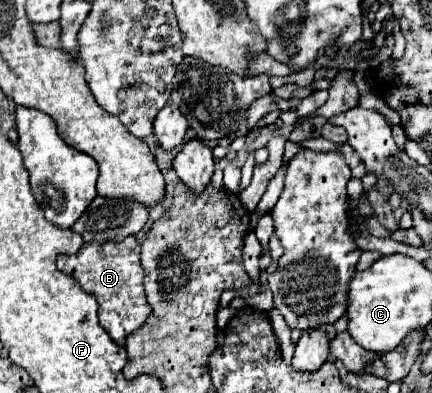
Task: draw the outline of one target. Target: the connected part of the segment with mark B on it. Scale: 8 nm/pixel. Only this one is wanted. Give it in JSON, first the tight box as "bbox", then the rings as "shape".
{"bbox":[58,236,152,344],"shape":[[[128,236],[122,242],[104,242],[104,244],[90,242],[84,244],[76,254],[60,254],[58,268],[74,276],[80,282],[82,290],[98,300],[100,326],[118,344],[124,342],[122,338],[138,330],[152,314],[152,306],[148,304],[142,286],[144,270],[140,266],[140,246],[134,236]]]}

